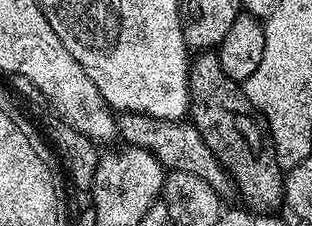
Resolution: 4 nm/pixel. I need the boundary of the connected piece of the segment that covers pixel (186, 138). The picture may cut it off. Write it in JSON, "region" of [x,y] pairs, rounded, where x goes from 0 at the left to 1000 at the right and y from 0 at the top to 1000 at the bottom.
{"region":[[[397,500],[372,531],[372,571],[381,611],[401,637],[455,650],[494,677],[500,708],[538,757],[580,757],[583,765],[622,765],[622,783],[647,783],[673,836],[686,836],[705,863],[708,885],[756,881],[763,850],[756,805],[744,796],[744,770],[734,765],[673,677],[673,642],[647,624],[647,588],[609,535],[567,535],[558,527],[497,527],[478,509],[426,509]]]}

